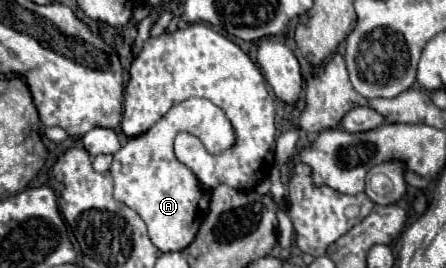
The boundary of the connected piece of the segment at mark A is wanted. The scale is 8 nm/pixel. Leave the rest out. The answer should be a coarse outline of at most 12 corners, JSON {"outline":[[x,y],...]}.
{"outline":[[188,98],[114,154],[114,198],[152,244],[184,250],[210,194],[176,160],[178,132],[211,154],[236,142],[224,110]]}

